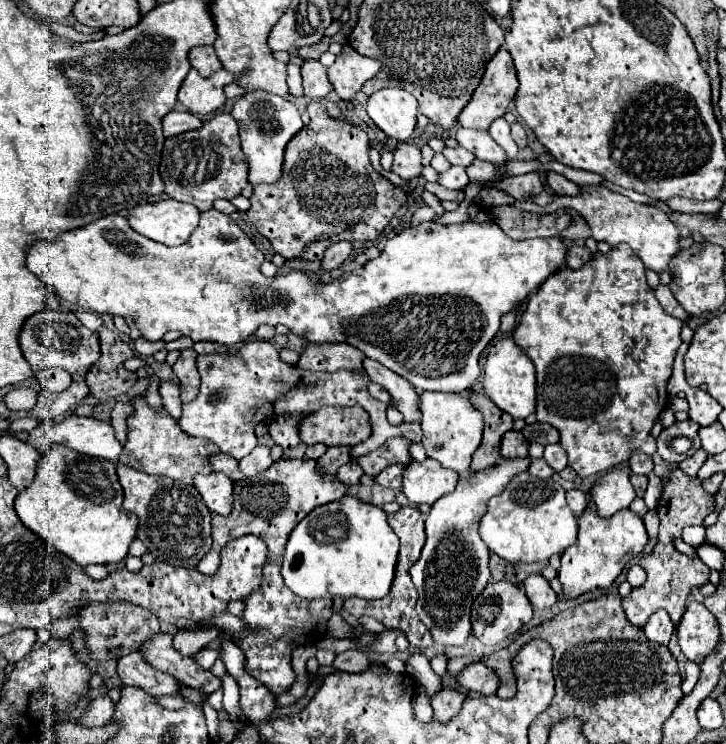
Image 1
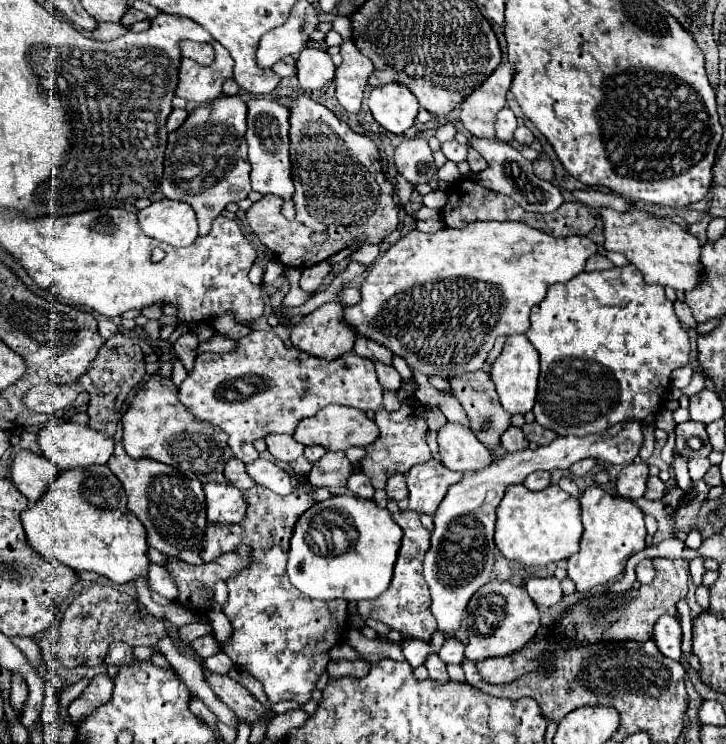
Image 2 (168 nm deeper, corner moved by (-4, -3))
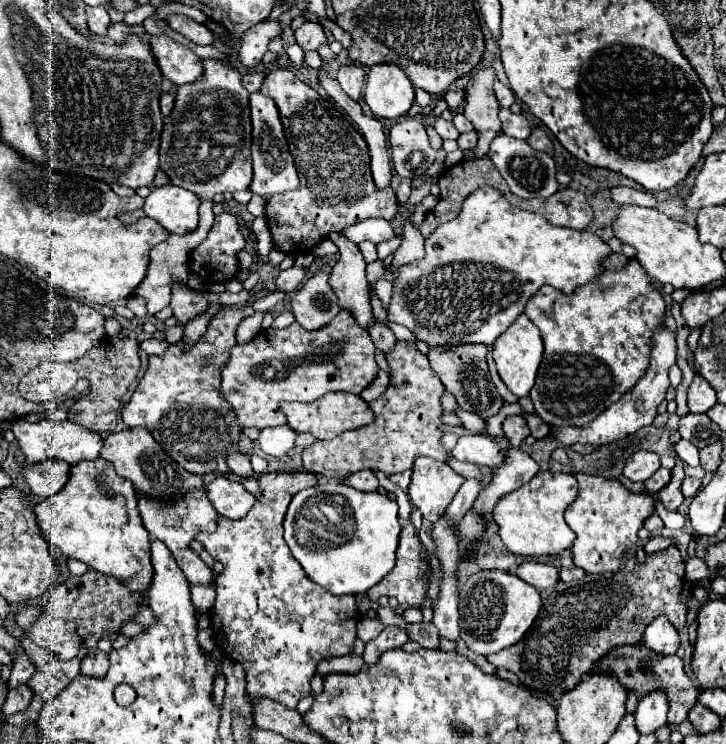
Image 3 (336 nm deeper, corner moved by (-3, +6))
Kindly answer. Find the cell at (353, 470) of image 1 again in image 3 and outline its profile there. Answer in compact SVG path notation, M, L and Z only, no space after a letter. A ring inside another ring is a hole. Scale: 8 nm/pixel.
M362 470L362 472L354 472L350 474L348 478L348 484L354 486L356 490L362 490L362 492L376 492L378 490L378 478L372 470Z

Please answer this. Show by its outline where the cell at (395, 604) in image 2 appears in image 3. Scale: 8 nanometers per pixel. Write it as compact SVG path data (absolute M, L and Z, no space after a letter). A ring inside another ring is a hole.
M408 524L400 532L400 546L396 552L396 566L374 586L368 596L378 600L380 596L394 596L398 604L406 610L408 606L422 606L422 600L428 592L428 568L420 558L420 540L414 532L414 526Z

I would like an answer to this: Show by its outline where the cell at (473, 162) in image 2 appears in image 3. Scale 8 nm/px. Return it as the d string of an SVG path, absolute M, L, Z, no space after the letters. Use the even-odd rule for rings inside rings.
M464 132L464 134L458 136L456 142L458 142L458 146L460 146L462 150L472 150L472 148L476 148L478 134L476 134L476 132Z

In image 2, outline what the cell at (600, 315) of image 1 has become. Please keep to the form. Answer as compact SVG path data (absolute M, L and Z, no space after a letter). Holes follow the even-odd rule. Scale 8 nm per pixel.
M631 263L625 267L613 267L607 271L579 273L575 279L571 279L567 283L551 285L545 299L531 309L531 329L527 331L527 339L539 351L539 357L541 357L541 377L539 377L539 391L537 391L537 401L535 401L533 413L535 413L535 419L539 425L553 429L557 435L583 437L583 435L595 433L595 431L601 435L605 429L609 429L617 423L625 423L625 421L645 423L649 417L657 415L661 411L661 407L665 405L663 395L671 389L673 369L689 363L689 337L687 337L687 331L683 329L681 321L677 319L675 311L673 311L673 303L665 297L665 291L661 285L645 283L643 273Z

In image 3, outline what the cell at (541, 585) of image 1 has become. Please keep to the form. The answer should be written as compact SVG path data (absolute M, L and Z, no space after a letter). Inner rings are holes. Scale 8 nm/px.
M540 562L520 564L518 570L516 570L516 576L522 578L524 582L528 582L530 586L534 586L536 590L552 588L558 582L558 570L554 566L540 564Z

